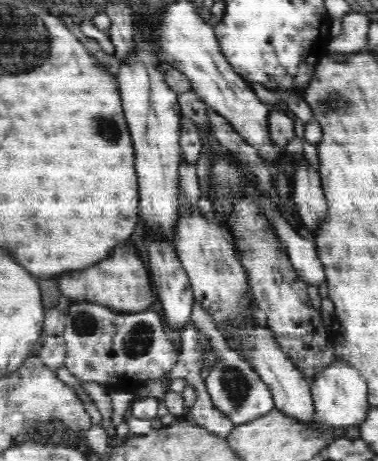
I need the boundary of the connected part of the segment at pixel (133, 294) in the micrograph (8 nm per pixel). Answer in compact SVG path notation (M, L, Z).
M120 247L116 249L116 255L108 255L104 263L96 263L96 267L88 267L88 271L74 271L72 275L62 275L58 281L64 297L106 305L116 312L144 311L154 303L153 283L148 269L144 267L144 261L138 253L126 253Z

